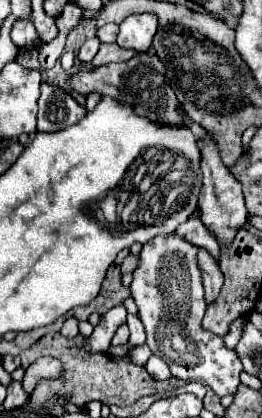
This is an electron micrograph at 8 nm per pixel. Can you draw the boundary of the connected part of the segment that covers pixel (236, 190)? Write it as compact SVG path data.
M206 131L204 137L198 139L198 147L202 153L200 161L200 171L202 171L202 189L200 189L200 211L202 211L202 223L218 237L220 243L230 243L240 227L246 223L246 205L242 197L242 187L238 185L238 179L230 173L230 169L224 165L220 153L218 153L218 143L214 137Z

